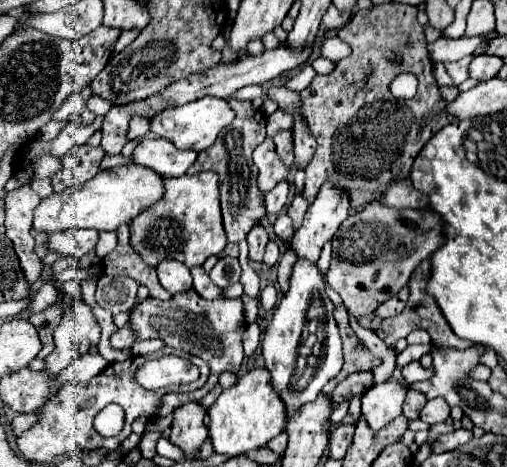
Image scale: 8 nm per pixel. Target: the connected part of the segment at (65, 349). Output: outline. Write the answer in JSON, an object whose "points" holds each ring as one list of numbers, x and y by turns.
{"points":[[71,299,59,327,54,331,55,349,45,359,47,363,45,369,53,371,55,375,61,373,74,359,75,345,79,345,79,341,89,339,97,346,99,337,101,337,101,327,89,303,85,303,83,299]]}

